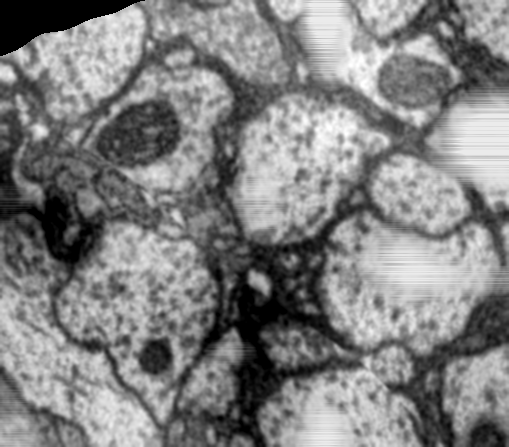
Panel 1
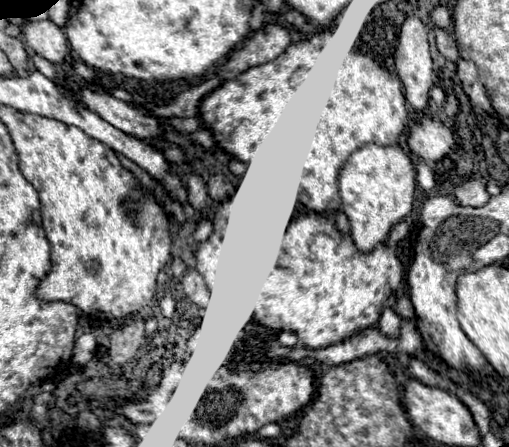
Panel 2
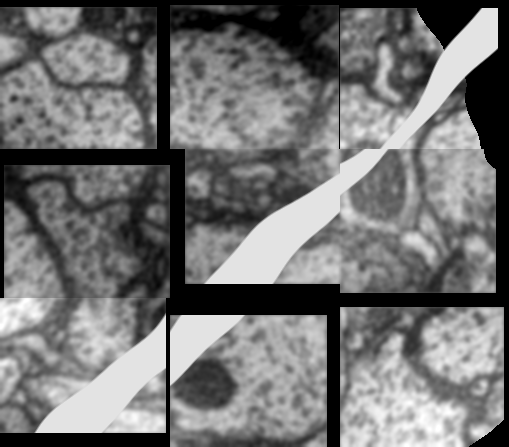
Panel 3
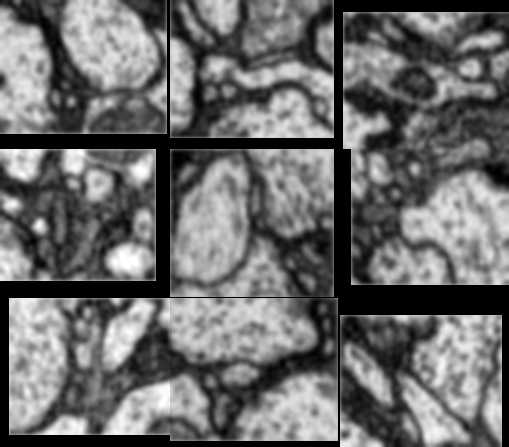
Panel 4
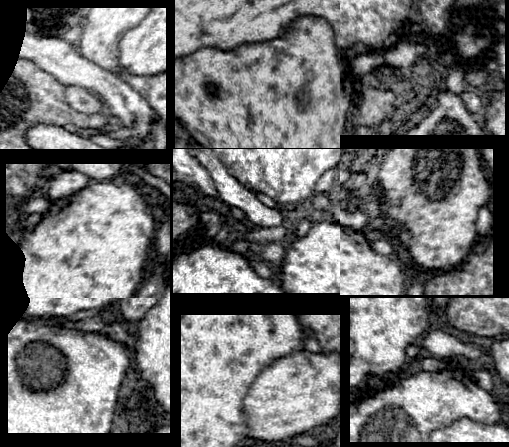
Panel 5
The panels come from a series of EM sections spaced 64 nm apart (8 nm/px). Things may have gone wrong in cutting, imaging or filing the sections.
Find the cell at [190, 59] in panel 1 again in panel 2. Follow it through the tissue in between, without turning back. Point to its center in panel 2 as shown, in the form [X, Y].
[270, 430]

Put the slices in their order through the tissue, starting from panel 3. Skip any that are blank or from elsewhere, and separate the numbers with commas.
3, 1, 5, 2, 4

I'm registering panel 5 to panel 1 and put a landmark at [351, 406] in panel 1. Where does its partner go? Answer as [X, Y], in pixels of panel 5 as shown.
[97, 279]

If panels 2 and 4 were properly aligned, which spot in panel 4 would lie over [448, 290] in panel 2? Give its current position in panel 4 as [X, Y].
[154, 79]

